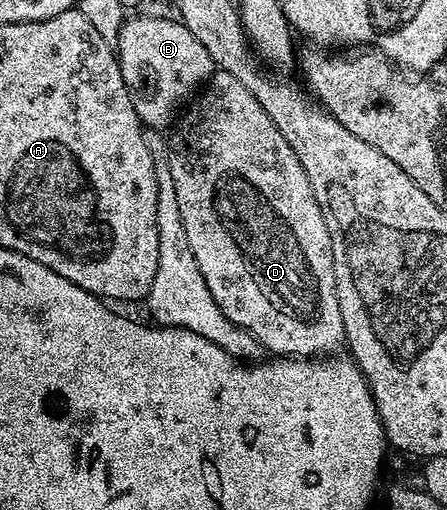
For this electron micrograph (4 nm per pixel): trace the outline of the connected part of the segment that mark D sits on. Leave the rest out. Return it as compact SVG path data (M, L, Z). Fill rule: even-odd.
M217 69L211 74L187 106L188 111L179 115L171 131L172 139L166 142L166 157L170 177L174 179L174 193L178 195L178 212L182 212L182 228L186 228L190 252L194 252L194 260L198 260L198 272L202 272L202 280L206 280L206 288L210 288L214 304L218 304L224 315L238 324L238 328L246 328L246 332L253 334L265 351L273 355L286 358L335 355L339 351L336 349L345 345L345 340L342 308L338 308L338 288L334 284L334 252L330 244L330 232L326 232L326 220L322 220L322 208L318 208L318 200L314 200L314 188L310 188L310 179L306 177L302 164L298 164L294 148L286 144L286 136L278 132L278 124L274 124L266 108L262 108L262 104L254 100L250 88L246 88L246 84L238 80L238 76L230 76L230 72L225 70Z

